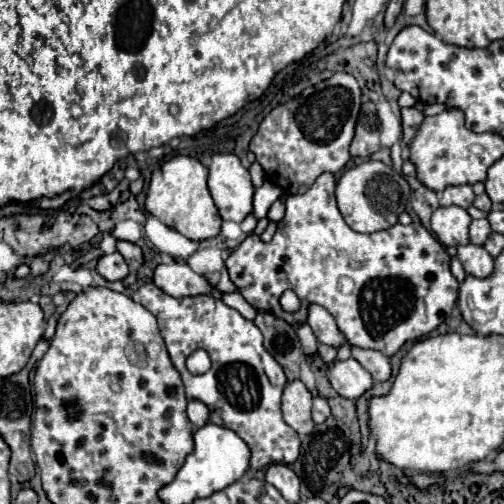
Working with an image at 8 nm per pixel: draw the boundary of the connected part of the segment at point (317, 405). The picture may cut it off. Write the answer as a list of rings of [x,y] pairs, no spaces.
[[[315,396],[315,398],[313,398],[313,420],[315,420],[315,424],[325,422],[329,414],[331,414],[331,412],[329,412],[327,400],[321,398],[321,396]]]

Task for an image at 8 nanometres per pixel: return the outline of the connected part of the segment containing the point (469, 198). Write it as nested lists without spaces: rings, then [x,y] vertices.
[[[461,184],[461,186],[449,186],[445,188],[441,194],[441,206],[461,206],[461,208],[469,208],[473,204],[473,190],[469,184]]]

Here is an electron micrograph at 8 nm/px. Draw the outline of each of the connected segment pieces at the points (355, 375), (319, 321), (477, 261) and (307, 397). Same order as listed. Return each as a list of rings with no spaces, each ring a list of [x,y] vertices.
[[[333,360],[327,368],[331,386],[345,398],[359,398],[367,388],[373,386],[371,374],[355,360]]]
[[[311,304],[309,314],[307,314],[307,322],[313,328],[313,334],[321,344],[329,344],[333,348],[339,348],[341,344],[345,344],[345,336],[337,328],[333,316],[323,306]]]
[[[477,244],[457,246],[457,258],[461,260],[465,272],[471,276],[485,278],[493,272],[493,258],[483,246],[477,246]]]
[[[299,378],[285,384],[281,404],[283,418],[295,432],[305,436],[313,430],[315,424],[311,420],[311,392]]]

